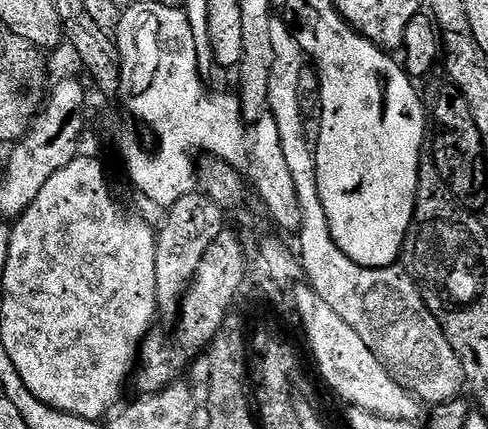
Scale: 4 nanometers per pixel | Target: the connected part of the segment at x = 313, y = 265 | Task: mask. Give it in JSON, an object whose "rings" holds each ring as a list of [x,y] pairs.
{"rings":[[[273,17],[271,23],[272,48],[274,50],[274,63],[270,71],[270,91],[268,101],[268,114],[273,116],[275,124],[279,125],[280,144],[283,145],[283,155],[287,157],[287,168],[291,171],[291,178],[295,183],[295,191],[298,193],[298,207],[302,211],[301,249],[299,248],[299,258],[305,270],[305,277],[308,286],[335,313],[339,313],[341,323],[346,328],[359,337],[363,337],[363,345],[387,369],[387,373],[395,382],[408,391],[414,400],[422,404],[430,403],[436,405],[445,403],[448,399],[456,399],[462,394],[465,382],[464,371],[460,365],[460,359],[455,353],[455,349],[448,344],[447,337],[444,336],[443,329],[440,328],[440,318],[433,316],[429,312],[429,307],[425,304],[426,296],[416,279],[412,279],[408,271],[400,266],[391,267],[364,267],[351,257],[347,257],[339,245],[331,237],[331,229],[327,221],[327,213],[323,209],[323,201],[319,197],[319,185],[317,184],[317,157],[314,144],[305,136],[305,115],[301,112],[301,70],[307,67],[307,56],[301,50],[299,41],[295,41],[293,32],[289,30],[284,18]]]}

